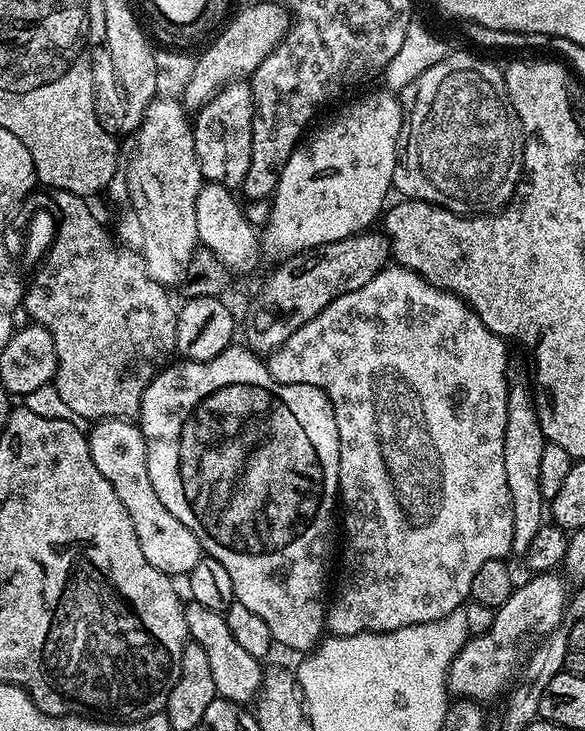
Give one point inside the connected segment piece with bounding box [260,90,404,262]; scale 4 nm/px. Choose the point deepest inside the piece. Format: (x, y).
(333, 185)

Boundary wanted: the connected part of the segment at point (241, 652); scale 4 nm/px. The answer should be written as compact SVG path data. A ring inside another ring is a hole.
M188 602L184 604L184 617L191 643L206 650L210 671L214 674L217 697L235 704L251 705L259 696L260 683L264 680L265 669L261 661L256 660L254 654L250 654L242 646L238 646L234 634L230 634L230 626L226 626L224 613L210 610L210 606Z

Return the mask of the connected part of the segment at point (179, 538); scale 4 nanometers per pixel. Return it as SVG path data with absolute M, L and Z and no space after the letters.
M102 420L91 425L87 437L94 466L98 466L98 470L102 470L102 478L114 486L114 494L122 498L122 506L126 506L130 522L134 522L146 562L173 578L191 572L202 555L200 543L186 526L182 526L182 522L178 522L178 518L174 518L174 514L170 514L170 510L166 510L166 506L162 506L162 498L154 494L148 473L148 451L139 423Z

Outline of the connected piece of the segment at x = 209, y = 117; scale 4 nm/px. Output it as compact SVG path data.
M247 79L233 80L232 83L220 89L215 96L195 113L192 125L192 137L194 138L194 150L196 161L200 163L200 172L205 181L210 184L221 184L231 190L241 187L246 178L246 170L250 170L250 158L252 157L252 119L256 109L252 106L252 85Z

